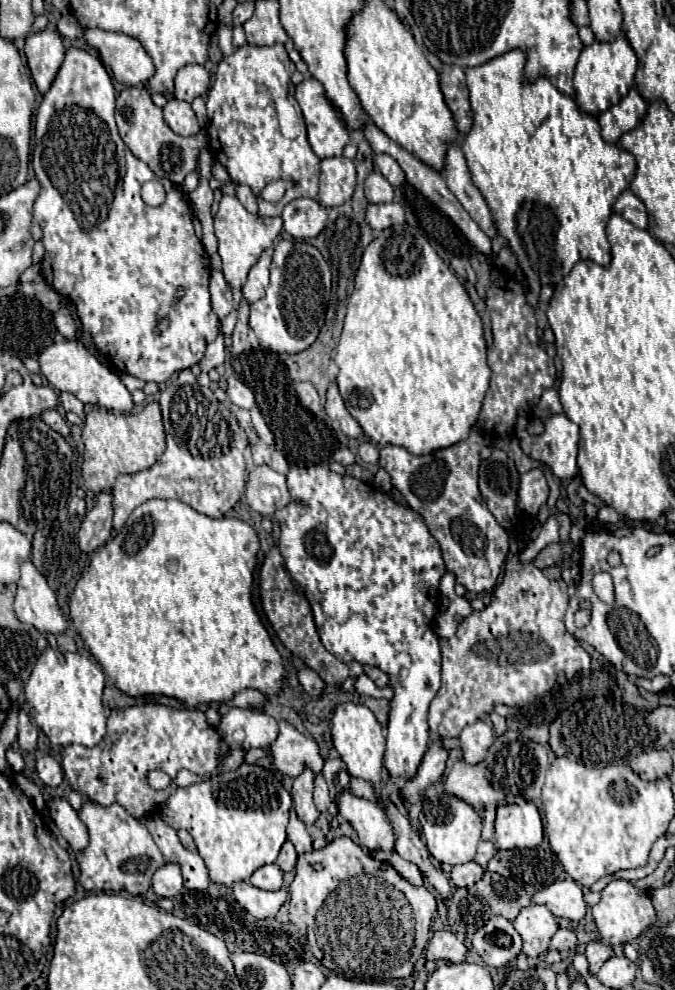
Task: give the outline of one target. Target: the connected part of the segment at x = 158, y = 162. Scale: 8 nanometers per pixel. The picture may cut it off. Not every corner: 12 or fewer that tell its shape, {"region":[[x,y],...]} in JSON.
{"region":[[144,86],[116,98],[128,150],[158,178],[182,184],[206,148],[166,126]]}

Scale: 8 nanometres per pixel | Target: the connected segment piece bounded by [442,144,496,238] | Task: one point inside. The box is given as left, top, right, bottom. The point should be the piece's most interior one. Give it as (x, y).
(457, 176)

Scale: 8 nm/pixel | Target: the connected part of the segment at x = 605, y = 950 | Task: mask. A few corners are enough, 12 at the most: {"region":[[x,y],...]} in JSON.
{"region":[[604,942],[586,946],[588,972],[596,974],[612,956]]}

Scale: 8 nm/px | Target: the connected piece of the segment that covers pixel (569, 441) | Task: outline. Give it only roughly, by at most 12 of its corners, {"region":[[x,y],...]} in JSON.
{"region":[[564,414],[544,422],[540,436],[515,431],[530,458],[558,478],[578,474],[578,426]]}

